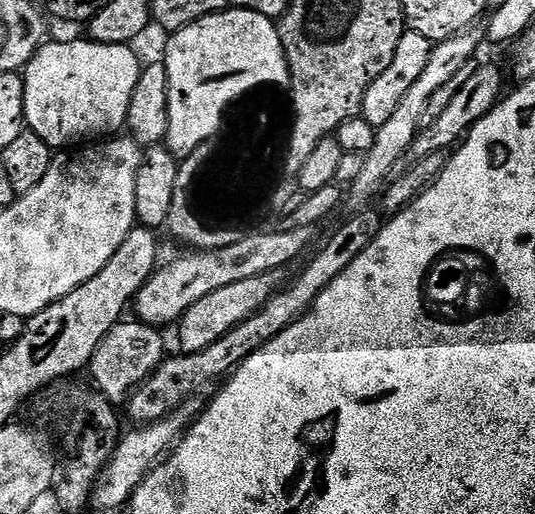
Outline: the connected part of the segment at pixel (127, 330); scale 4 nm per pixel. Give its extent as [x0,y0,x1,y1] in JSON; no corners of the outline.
[87,321,167,404]

